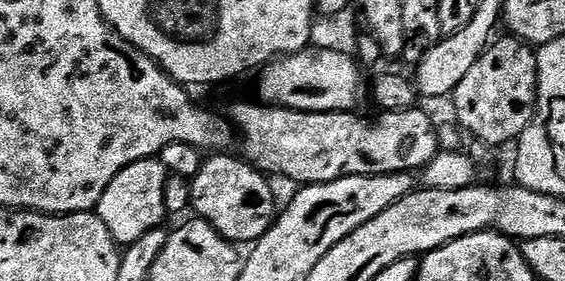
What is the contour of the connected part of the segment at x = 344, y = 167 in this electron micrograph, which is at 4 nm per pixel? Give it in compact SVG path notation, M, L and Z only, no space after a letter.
M255 101L255 103L232 104L228 119L236 128L237 134L240 136L240 143L242 139L243 153L241 152L241 154L245 156L253 166L257 167L259 171L270 177L275 177L274 175L283 175L284 178L291 179L294 185L309 185L312 183L336 181L340 177L348 177L349 175L404 175L407 173L421 172L423 167L427 167L427 165L438 156L440 144L438 144L438 131L434 128L433 121L430 120L424 112L418 110L419 109L387 111L379 114L379 119L376 120L374 124L370 124L368 120L361 119L360 116L354 115L358 113L351 113L350 111L293 111L287 107L263 105L261 102Z

